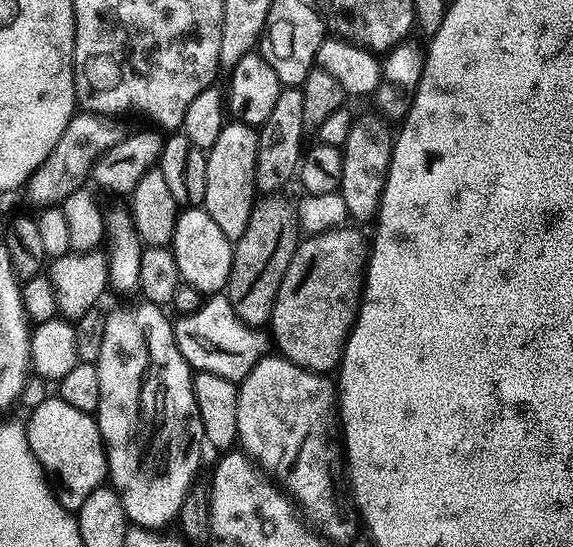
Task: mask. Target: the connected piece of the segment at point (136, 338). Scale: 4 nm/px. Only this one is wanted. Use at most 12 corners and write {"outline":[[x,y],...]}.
{"outline":[[106,316],[108,480],[127,521],[179,519],[206,444],[171,317]]}

